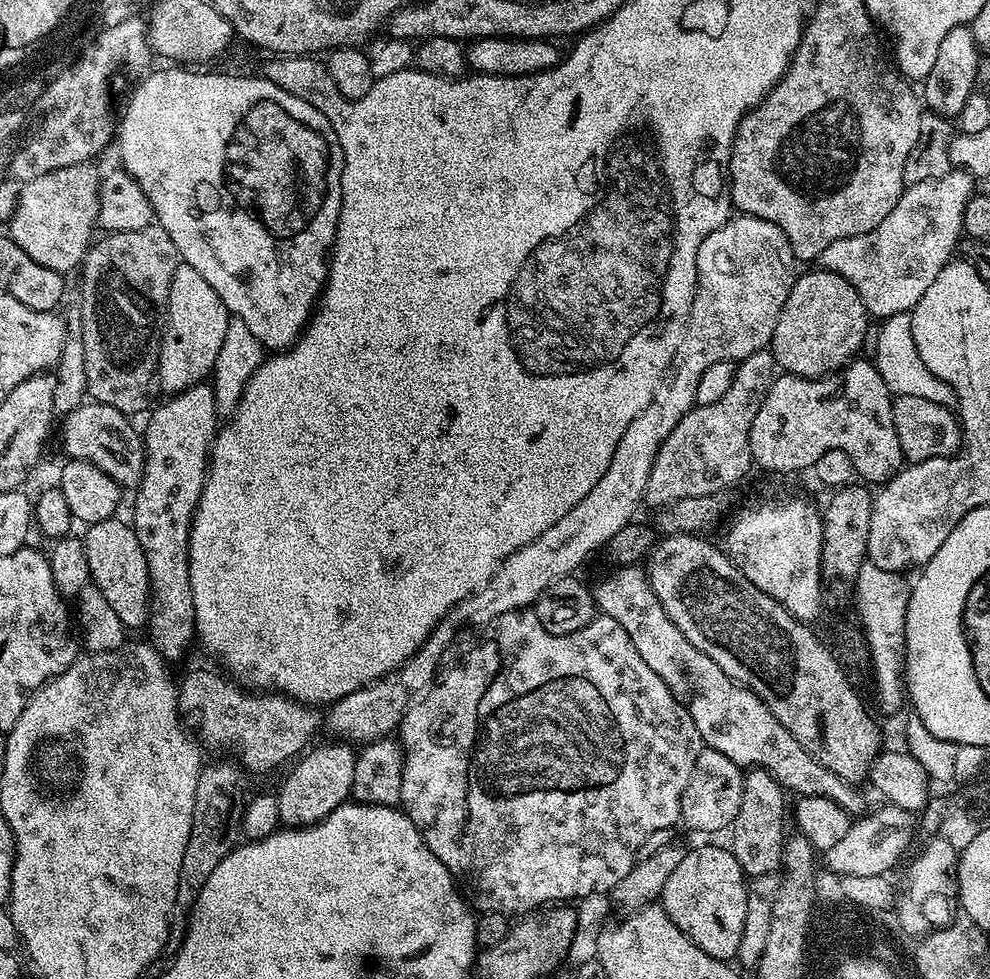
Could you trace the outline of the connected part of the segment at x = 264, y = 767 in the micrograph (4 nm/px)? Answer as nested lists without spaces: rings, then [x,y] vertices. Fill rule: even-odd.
[[[192,672],[184,681],[181,679],[178,684],[180,714],[200,727],[199,739],[205,745],[237,752],[239,763],[249,773],[268,772],[287,760],[295,761],[309,747],[308,739],[322,728],[322,716],[316,713],[319,711],[315,707],[283,694],[251,694],[221,676],[216,672]]]

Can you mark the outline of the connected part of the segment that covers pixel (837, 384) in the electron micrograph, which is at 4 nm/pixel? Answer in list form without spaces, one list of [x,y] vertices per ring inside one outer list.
[[[863,358],[853,359],[851,362],[845,364],[840,371],[832,372],[828,376],[809,378],[807,376],[790,376],[787,374],[777,375],[772,381],[766,398],[762,398],[762,406],[758,406],[758,414],[754,414],[754,426],[750,426],[750,454],[752,455],[753,465],[757,469],[765,468],[768,472],[800,472],[803,468],[804,470],[813,468],[818,458],[822,457],[822,454],[825,454],[826,451],[842,451],[843,454],[849,456],[850,462],[853,463],[855,468],[855,475],[861,481],[869,480],[869,482],[864,481],[869,485],[883,485],[885,482],[891,480],[905,463],[902,446],[898,446],[898,434],[894,430],[894,414],[892,413],[893,399],[894,397],[888,391],[886,382],[882,382],[882,374],[878,374],[875,363]]]

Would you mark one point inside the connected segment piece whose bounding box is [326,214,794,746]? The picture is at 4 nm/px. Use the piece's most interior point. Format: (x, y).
(744, 275)

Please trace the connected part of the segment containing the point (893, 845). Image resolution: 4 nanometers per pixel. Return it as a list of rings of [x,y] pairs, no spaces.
[[[891,804],[882,806],[880,810],[867,813],[851,823],[845,836],[823,853],[823,864],[825,862],[830,871],[838,874],[837,877],[887,875],[907,854],[912,844],[912,835],[916,832],[913,813]]]

